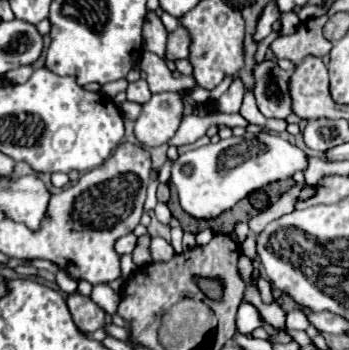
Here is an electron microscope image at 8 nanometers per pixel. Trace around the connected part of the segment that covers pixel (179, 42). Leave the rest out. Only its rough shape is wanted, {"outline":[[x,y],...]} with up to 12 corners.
{"outline":[[183,26],[169,34],[167,58],[187,58],[189,34]]}

